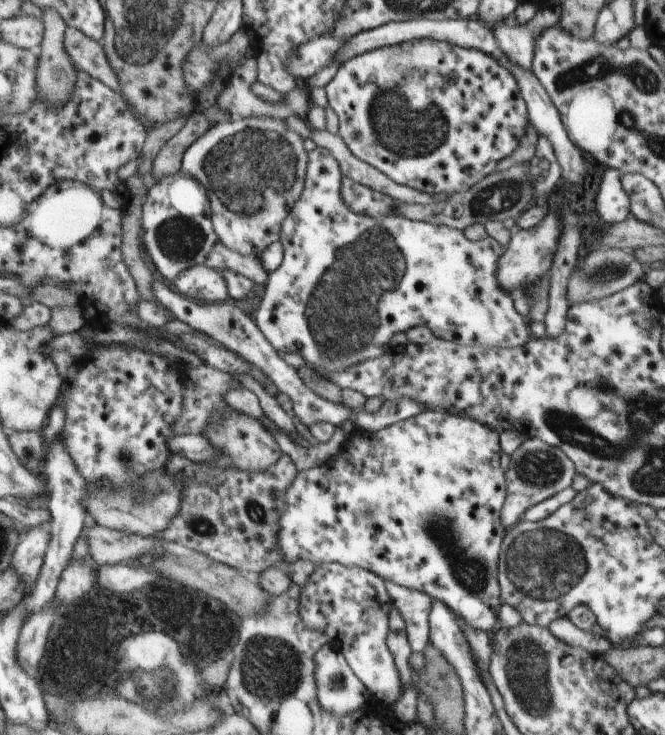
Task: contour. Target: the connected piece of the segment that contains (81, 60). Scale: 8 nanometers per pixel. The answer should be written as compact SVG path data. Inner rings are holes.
M68 26L64 45L78 70L87 71L93 78L120 92L120 78L114 71L102 42L87 36L78 28Z

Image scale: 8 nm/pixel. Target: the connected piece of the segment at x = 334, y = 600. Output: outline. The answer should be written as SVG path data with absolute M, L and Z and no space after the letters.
M337 563L320 564L308 578L304 587L300 586L299 616L308 629L322 630L329 638L329 646L340 651L356 677L367 687L370 702L390 707L403 693L400 674L397 672L395 656L387 650L389 594L383 588L383 579L372 571L358 566L346 567Z

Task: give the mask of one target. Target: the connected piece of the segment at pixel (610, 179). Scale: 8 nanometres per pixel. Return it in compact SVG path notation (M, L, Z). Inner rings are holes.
M607 169L599 182L595 210L605 224L621 222L629 214L629 199L621 186L621 175L618 170Z

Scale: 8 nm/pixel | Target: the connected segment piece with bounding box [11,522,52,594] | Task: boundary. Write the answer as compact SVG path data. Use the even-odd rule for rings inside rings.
M46 522L29 528L17 545L11 568L21 577L22 584L26 587L25 594L40 577L51 537L52 532Z

